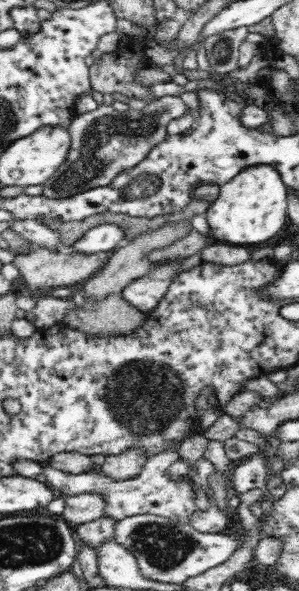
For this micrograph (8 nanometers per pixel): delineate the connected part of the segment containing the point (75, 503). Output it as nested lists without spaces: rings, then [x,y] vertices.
[[[85,492],[75,496],[68,496],[62,517],[69,525],[76,527],[104,516],[106,500],[99,492]]]

